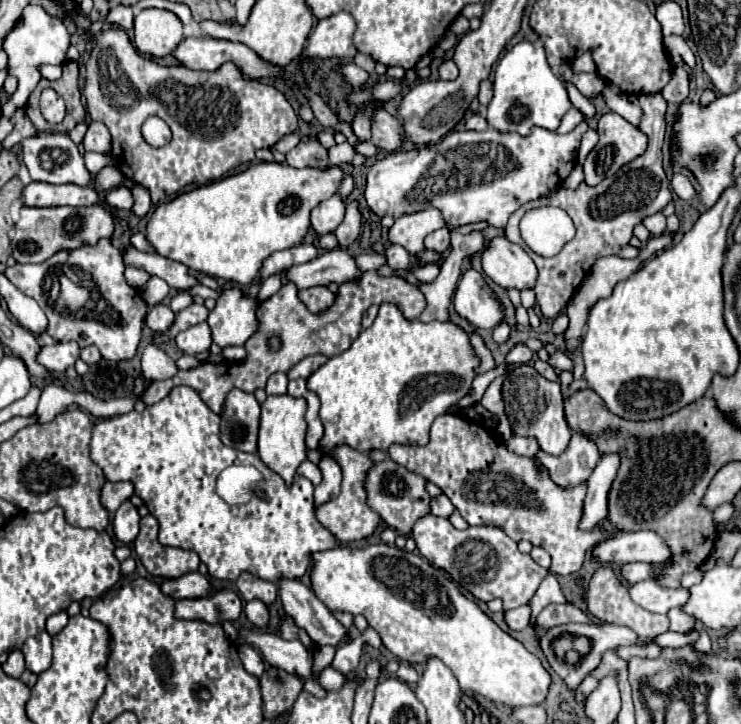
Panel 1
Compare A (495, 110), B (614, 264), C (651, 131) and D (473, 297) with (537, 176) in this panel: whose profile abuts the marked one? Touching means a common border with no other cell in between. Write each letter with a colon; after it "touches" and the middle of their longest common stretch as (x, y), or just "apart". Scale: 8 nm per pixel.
A: touches (520, 133)
B: apart
C: touches (517, 209)
D: apart

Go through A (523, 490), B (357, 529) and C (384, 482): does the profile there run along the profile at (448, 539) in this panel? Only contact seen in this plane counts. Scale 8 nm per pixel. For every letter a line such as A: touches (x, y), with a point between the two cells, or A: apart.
A: touches (497, 527)
B: apart
C: touches (416, 521)

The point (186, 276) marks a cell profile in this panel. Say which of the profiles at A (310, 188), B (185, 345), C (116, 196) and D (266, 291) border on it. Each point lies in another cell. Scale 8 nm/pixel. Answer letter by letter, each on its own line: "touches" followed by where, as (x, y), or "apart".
A: touches (175, 261)
B: apart
C: apart
D: apart

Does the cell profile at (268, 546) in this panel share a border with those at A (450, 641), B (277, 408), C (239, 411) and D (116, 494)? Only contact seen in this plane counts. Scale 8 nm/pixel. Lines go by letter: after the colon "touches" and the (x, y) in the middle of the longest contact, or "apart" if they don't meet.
A: touches (320, 552)
B: touches (282, 477)
C: touches (225, 443)
D: touches (124, 480)

